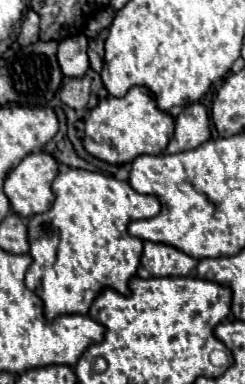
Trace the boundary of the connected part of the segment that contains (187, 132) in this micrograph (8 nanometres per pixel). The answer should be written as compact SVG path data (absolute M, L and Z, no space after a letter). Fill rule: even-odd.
M202 103L188 105L180 117L176 117L176 131L165 153L174 154L196 149L210 139L210 119Z

